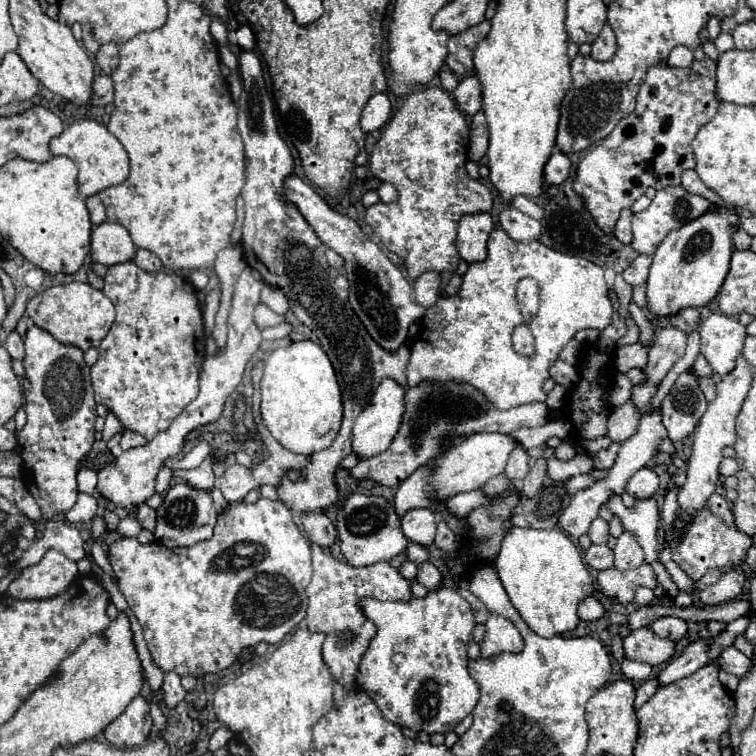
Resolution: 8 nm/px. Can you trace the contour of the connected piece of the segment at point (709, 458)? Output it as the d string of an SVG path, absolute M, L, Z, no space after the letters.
M740 356L736 362L736 368L724 376L724 380L716 386L718 388L718 396L708 404L708 410L704 412L702 420L698 422L698 428L694 432L694 442L692 442L692 456L688 458L688 478L682 486L682 490L678 492L678 504L682 506L682 510L686 514L692 514L694 510L700 510L702 506L706 506L706 500L710 498L710 494L714 494L720 472L718 472L718 464L722 460L722 448L736 444L736 416L742 408L742 402L750 390L750 382L752 382L752 370L748 366L748 362Z

